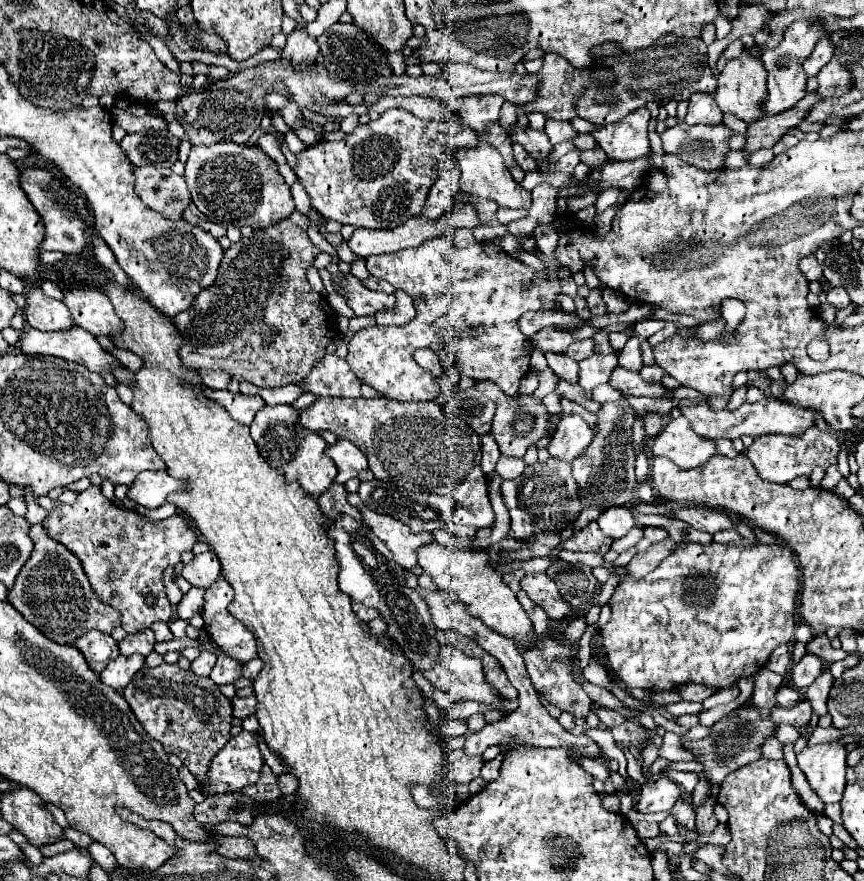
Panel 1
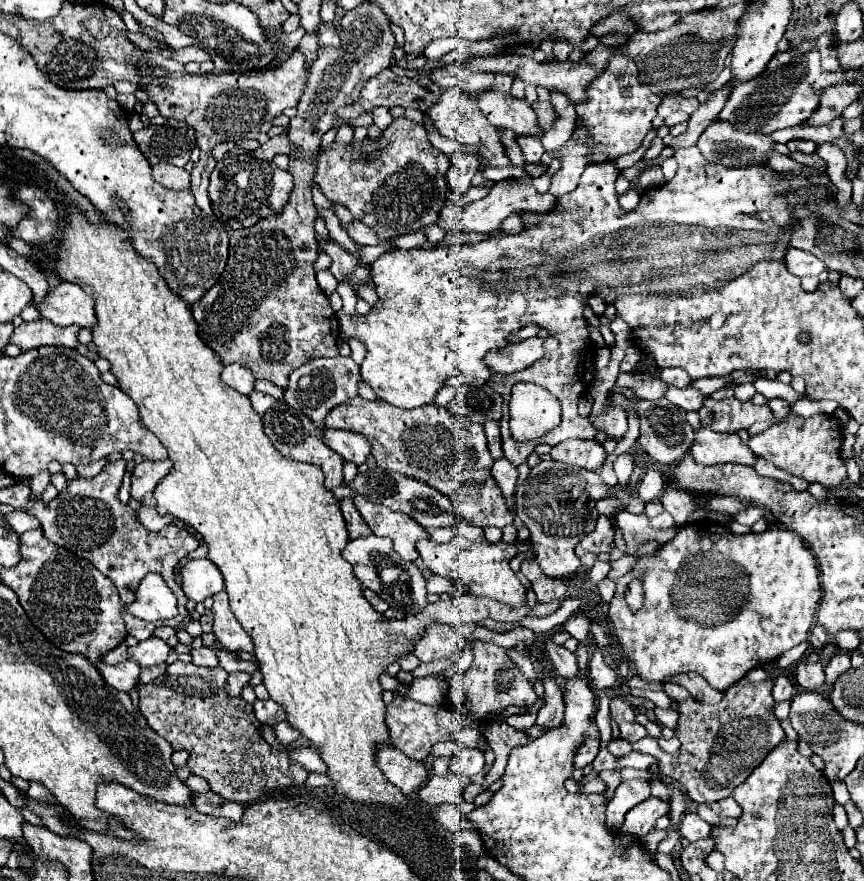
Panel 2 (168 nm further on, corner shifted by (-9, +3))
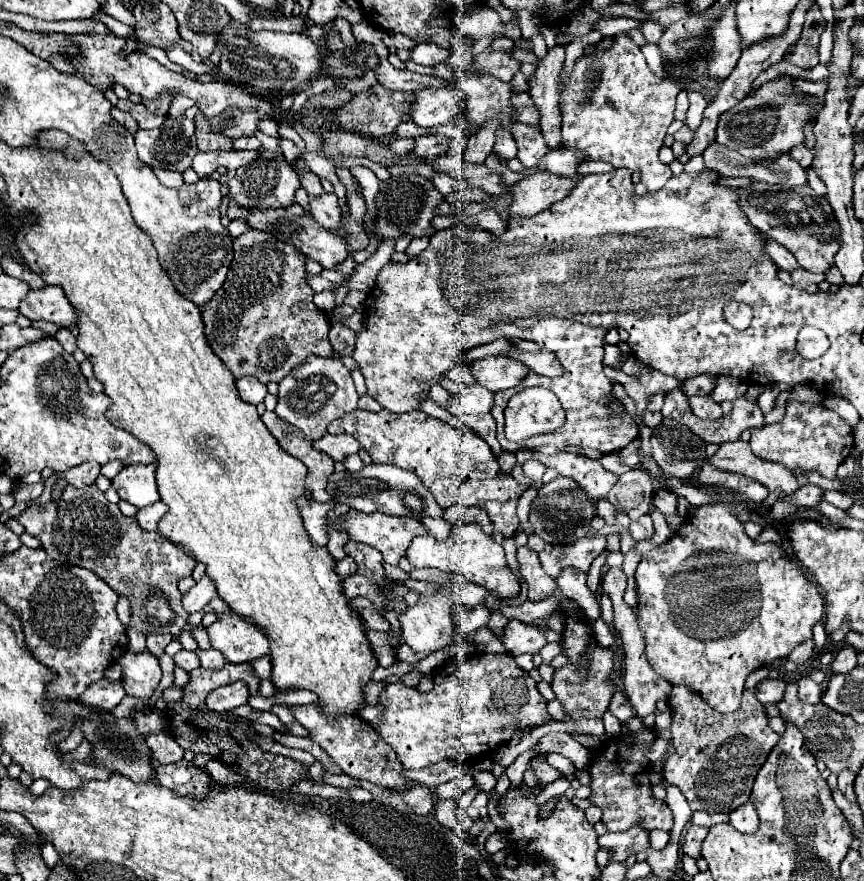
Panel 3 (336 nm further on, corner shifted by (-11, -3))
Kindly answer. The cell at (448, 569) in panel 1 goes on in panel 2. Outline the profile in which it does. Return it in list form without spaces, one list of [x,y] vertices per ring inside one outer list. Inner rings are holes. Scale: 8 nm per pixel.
[[[523,526],[518,530],[518,537],[514,543],[488,543],[488,541],[466,541],[464,537],[456,535],[450,543],[436,543],[432,539],[422,539],[416,543],[416,549],[422,561],[432,569],[432,573],[448,579],[460,579],[468,587],[470,597],[488,597],[510,607],[524,607],[526,605],[526,589],[510,569],[508,561],[518,555],[520,545],[529,538],[528,529]]]

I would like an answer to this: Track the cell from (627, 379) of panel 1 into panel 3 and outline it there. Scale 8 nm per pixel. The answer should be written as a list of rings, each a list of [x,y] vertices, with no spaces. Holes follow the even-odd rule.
[[[690,397],[690,407],[696,417],[700,419],[720,419],[722,409],[712,397]]]

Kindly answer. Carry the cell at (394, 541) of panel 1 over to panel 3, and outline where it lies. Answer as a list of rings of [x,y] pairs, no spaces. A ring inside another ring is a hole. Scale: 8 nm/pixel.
[[[348,511],[346,515],[340,517],[340,521],[336,523],[336,529],[340,531],[346,531],[350,539],[358,541],[358,543],[364,543],[364,545],[370,545],[374,549],[378,549],[384,557],[384,563],[390,563],[390,565],[398,565],[400,557],[406,553],[410,541],[422,533],[426,533],[424,525],[416,519],[410,519],[410,517],[390,517],[382,511],[374,511],[370,515],[366,513],[360,513],[360,511]]]

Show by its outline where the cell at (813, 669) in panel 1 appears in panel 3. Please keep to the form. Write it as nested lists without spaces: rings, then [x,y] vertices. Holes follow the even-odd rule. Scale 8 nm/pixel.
[[[802,677],[798,683],[798,697],[804,703],[818,703],[822,695],[822,687],[814,683],[810,677]]]

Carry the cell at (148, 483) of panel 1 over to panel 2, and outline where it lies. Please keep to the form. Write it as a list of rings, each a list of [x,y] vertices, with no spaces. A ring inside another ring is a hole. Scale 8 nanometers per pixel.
[[[170,459],[160,461],[160,463],[150,463],[150,461],[142,461],[140,465],[134,467],[132,471],[132,497],[142,501],[148,493],[154,491],[154,487],[172,471],[172,463]]]

